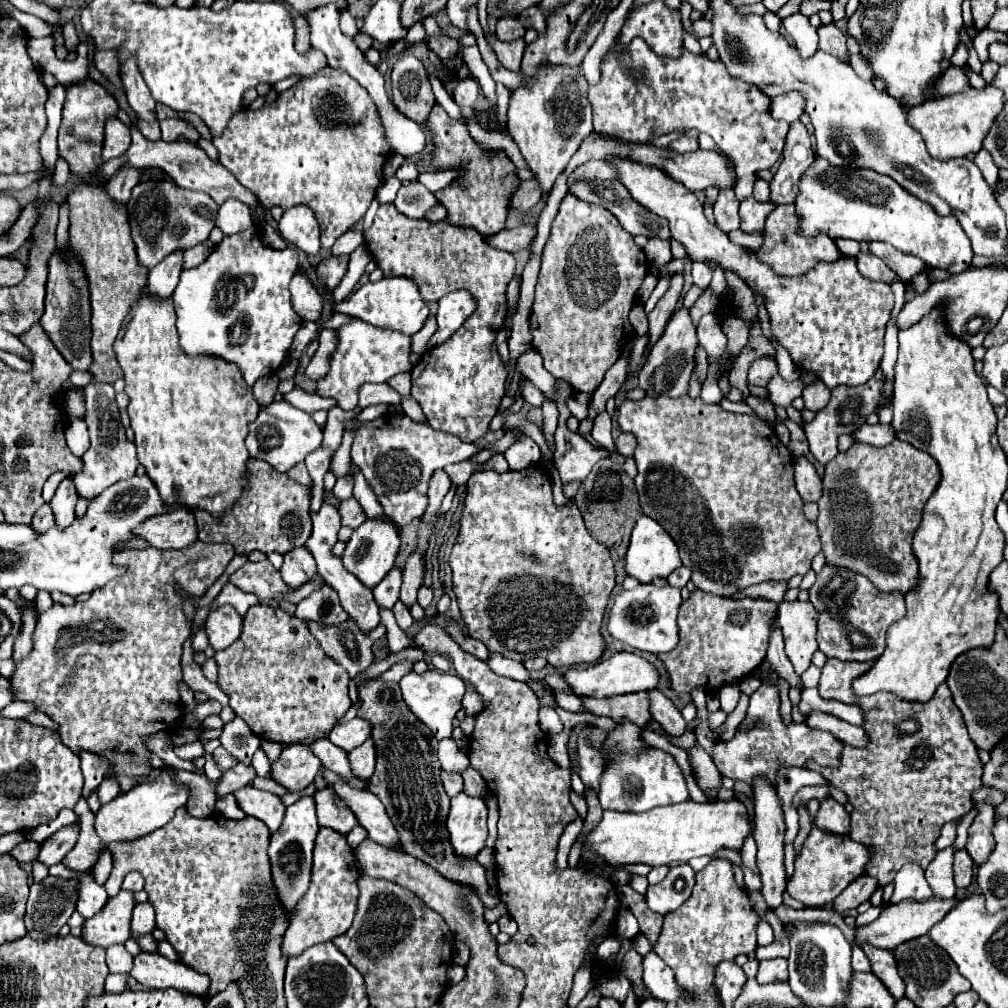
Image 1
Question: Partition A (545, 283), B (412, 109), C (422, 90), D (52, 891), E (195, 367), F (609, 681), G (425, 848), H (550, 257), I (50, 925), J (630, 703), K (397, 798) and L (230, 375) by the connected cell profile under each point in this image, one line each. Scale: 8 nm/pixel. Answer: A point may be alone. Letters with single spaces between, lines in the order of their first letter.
A H
B C
D I
E L
F
G K
J

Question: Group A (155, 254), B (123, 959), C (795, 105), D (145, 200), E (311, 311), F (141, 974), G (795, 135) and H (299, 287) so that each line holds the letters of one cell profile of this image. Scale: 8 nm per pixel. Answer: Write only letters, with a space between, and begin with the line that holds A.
A D
B
C
E H
F
G

